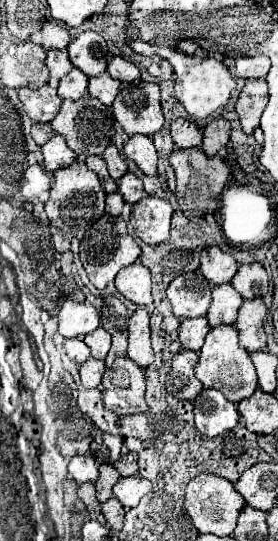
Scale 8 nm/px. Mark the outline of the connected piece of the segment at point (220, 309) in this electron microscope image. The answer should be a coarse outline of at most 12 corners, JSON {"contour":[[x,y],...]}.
{"contour":[[231,283],[213,287],[207,311],[211,327],[233,325],[243,297]]}

